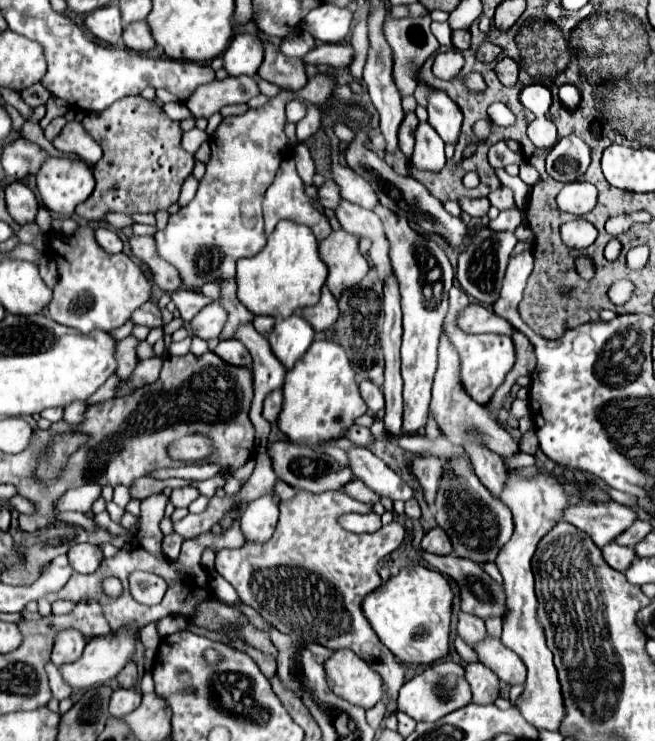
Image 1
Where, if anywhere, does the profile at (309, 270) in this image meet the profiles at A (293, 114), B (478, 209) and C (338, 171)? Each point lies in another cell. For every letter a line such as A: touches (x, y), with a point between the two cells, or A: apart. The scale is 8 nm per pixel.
A: apart
B: apart
C: apart

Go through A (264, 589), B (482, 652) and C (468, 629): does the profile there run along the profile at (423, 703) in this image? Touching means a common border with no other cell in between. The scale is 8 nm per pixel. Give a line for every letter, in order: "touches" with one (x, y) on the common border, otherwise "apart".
A: touches (399, 689)
B: apart
C: apart

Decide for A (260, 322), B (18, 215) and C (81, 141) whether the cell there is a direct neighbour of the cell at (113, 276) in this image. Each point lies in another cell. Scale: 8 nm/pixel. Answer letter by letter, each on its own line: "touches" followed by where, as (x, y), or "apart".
A: apart
B: apart
C: apart

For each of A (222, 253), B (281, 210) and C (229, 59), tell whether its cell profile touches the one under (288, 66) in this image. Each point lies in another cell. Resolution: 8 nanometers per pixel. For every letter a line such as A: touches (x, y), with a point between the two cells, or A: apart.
A: touches (299, 89)
B: apart
C: touches (262, 56)

